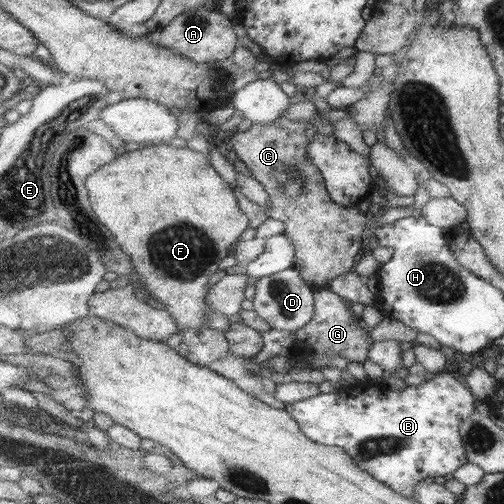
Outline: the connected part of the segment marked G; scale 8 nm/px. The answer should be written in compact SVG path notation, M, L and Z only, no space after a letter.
M329 287L317 288L315 293L315 312L314 319L311 320L306 327L296 331L294 348L292 354L289 354L296 362L309 364L314 358L326 358L326 356L342 356L349 362L364 363L370 359L370 350L374 346L374 340L370 335L369 330L361 328L357 323L359 318L353 314L350 304L336 292L333 292Z

